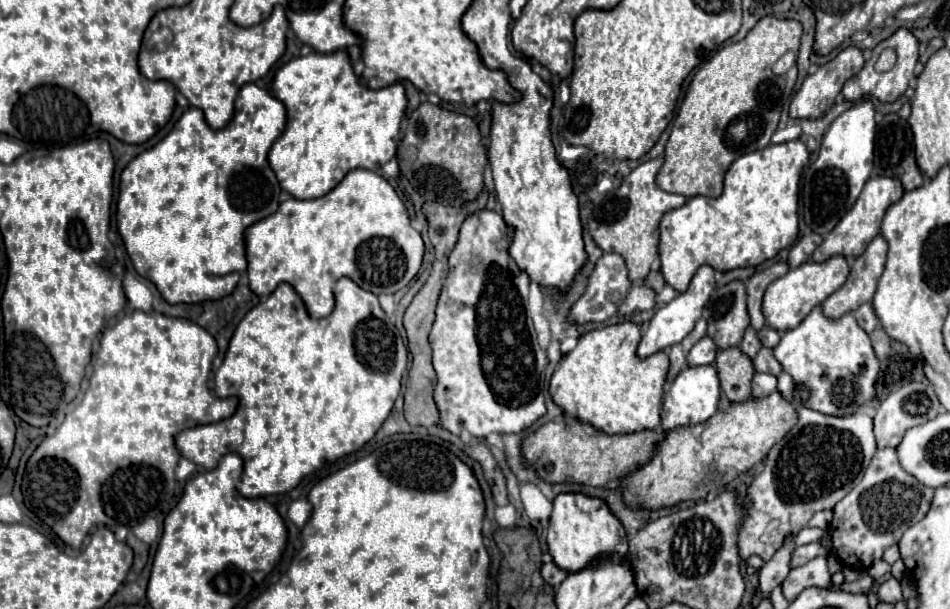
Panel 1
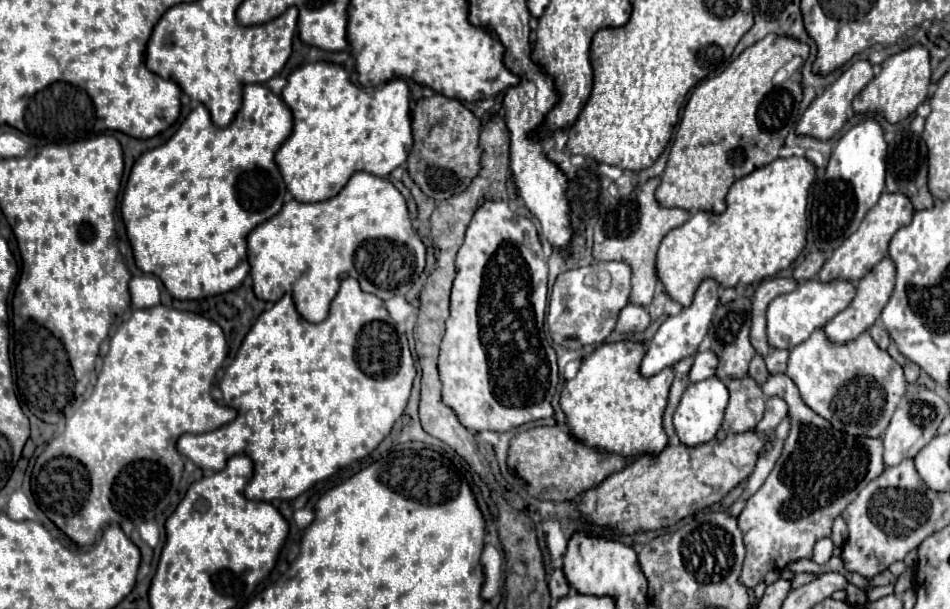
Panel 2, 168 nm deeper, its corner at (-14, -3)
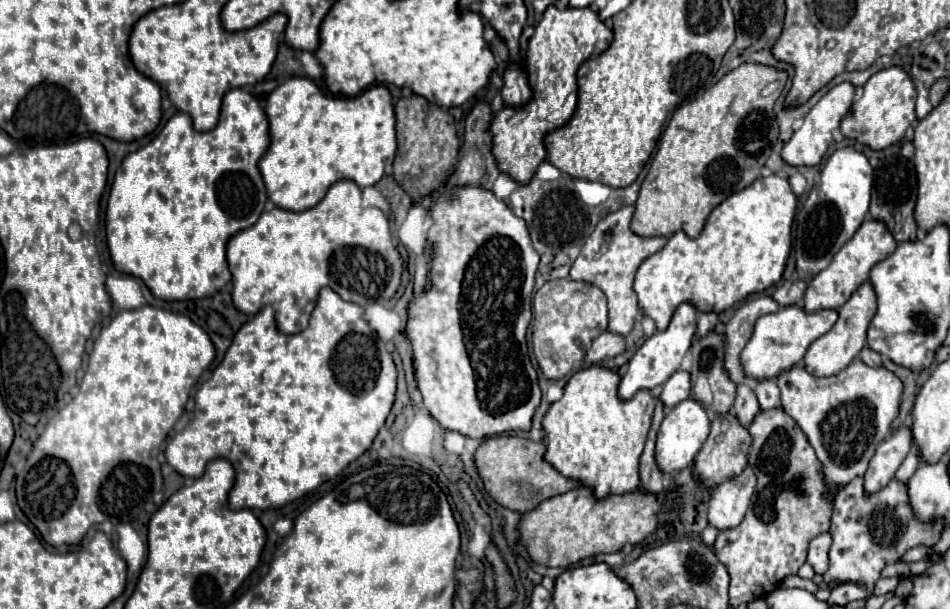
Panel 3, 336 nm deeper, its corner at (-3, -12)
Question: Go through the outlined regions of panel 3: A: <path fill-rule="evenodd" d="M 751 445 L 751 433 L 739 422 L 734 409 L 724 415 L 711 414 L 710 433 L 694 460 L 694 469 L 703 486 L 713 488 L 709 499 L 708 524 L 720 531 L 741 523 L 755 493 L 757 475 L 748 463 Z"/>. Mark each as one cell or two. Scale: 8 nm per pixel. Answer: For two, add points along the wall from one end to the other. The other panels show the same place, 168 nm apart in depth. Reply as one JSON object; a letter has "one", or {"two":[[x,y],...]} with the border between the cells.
{"A":{"two":[[747,462],[737,474],[731,475],[713,488]]}}

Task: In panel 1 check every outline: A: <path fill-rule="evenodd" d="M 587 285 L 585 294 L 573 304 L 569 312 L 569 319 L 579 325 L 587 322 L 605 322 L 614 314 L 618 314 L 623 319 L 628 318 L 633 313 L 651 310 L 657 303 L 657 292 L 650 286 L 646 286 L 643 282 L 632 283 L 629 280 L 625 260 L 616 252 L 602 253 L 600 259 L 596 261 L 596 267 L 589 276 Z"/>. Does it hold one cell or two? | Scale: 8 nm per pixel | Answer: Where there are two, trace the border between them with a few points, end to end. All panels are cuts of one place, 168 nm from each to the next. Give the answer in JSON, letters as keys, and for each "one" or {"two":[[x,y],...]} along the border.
{"A":{"two":[[633,283],[616,309],[617,313]]}}

